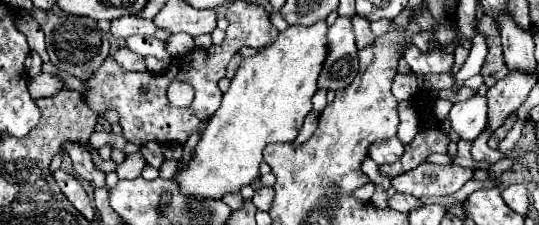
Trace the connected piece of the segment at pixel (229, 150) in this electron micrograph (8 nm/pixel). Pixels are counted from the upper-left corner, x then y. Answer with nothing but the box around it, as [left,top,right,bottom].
[172,21,328,199]

